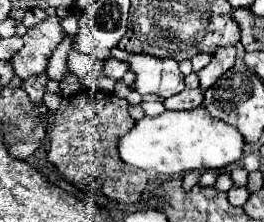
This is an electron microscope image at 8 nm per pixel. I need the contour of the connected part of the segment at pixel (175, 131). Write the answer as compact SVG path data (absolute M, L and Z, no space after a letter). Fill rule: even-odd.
M205 107L191 111L163 111L157 117L141 117L131 131L119 137L119 157L127 165L159 175L181 175L193 169L221 169L241 159L245 141L237 127L213 119Z

